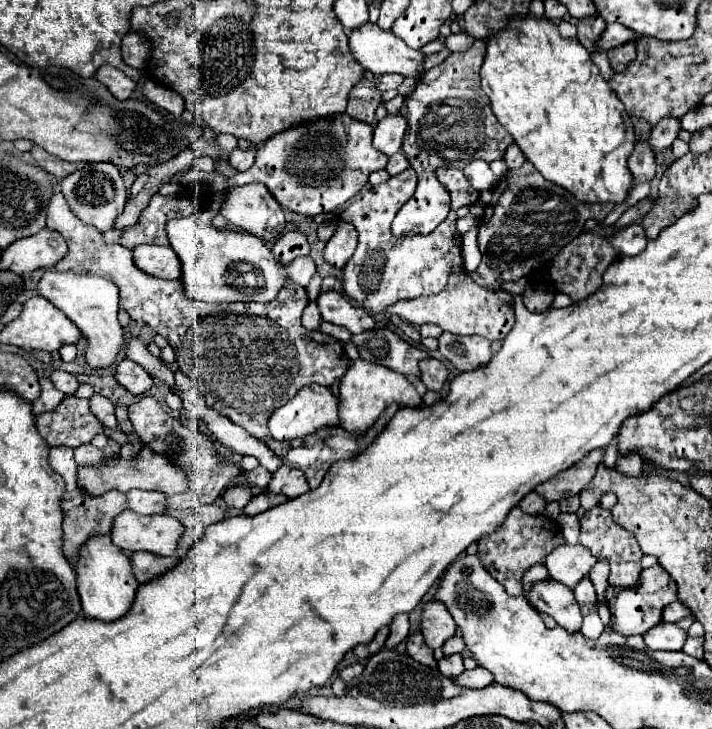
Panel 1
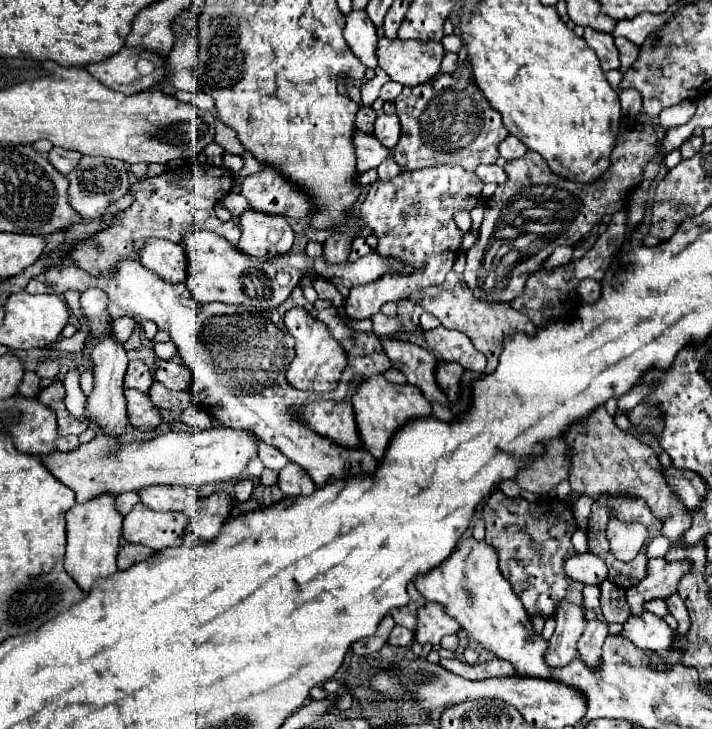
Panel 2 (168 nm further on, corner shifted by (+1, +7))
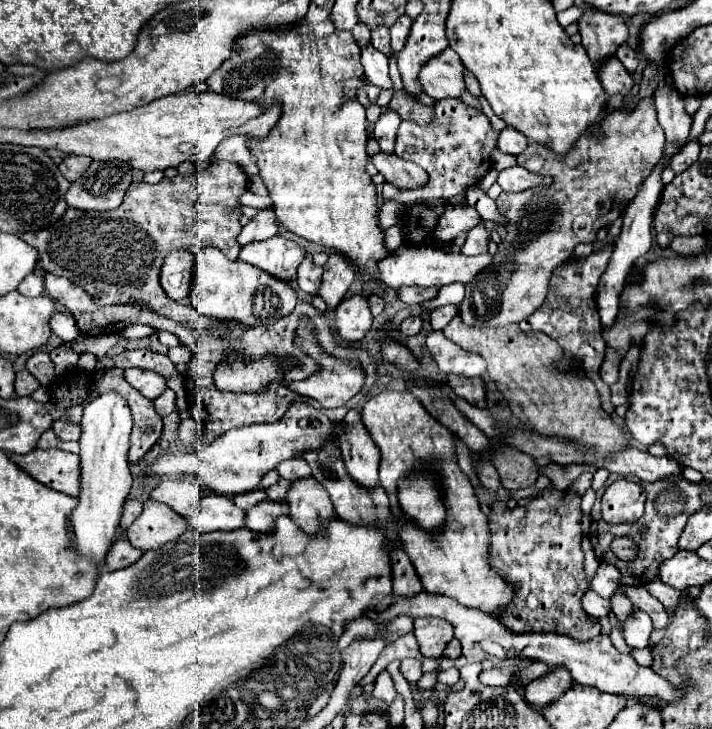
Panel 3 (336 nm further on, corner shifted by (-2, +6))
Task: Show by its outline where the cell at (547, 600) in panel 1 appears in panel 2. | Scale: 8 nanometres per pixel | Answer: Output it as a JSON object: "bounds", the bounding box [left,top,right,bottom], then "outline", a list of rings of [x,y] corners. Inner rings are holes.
{"bounds":[546,600,586,668],"outline":[[[560,600],[556,604],[556,632],[548,642],[550,644],[546,652],[548,664],[558,668],[578,656],[576,642],[580,640],[584,626],[586,626],[586,616],[578,604],[570,600]]]}

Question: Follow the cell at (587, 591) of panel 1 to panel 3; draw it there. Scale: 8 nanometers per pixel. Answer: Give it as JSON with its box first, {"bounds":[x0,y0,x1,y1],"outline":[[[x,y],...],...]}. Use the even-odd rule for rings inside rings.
{"bounds":[583,591,611,617],"outline":[[[587,591],[583,595],[583,609],[589,613],[589,615],[595,615],[595,617],[607,617],[609,611],[611,611],[611,603],[603,597],[599,597],[595,591]]]}

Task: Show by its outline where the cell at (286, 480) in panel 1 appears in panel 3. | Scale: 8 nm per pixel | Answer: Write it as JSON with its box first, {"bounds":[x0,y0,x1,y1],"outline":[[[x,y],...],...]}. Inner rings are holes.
{"bounds":[287,479,337,537],"outline":[[[315,479],[295,481],[287,495],[287,505],[297,527],[311,537],[323,533],[325,525],[337,517],[327,489],[323,489]]]}

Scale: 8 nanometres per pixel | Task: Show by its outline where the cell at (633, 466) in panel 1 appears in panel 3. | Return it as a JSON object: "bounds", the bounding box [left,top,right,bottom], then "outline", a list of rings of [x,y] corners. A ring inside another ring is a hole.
{"bounds":[519,245,613,413],"outline":[[[603,245],[599,249],[595,249],[595,253],[591,253],[589,257],[581,257],[581,259],[573,259],[567,265],[561,265],[555,269],[551,283],[549,283],[549,293],[545,299],[545,305],[537,311],[539,313],[547,311],[547,305],[553,307],[553,325],[549,325],[549,321],[545,319],[545,323],[539,325],[529,325],[529,321],[523,321],[519,327],[523,331],[541,331],[547,333],[551,339],[555,339],[569,355],[573,355],[575,359],[581,361],[583,371],[587,373],[587,377],[595,383],[597,393],[601,397],[601,407],[607,409],[607,413],[613,413],[613,405],[609,401],[609,385],[605,385],[599,377],[599,367],[603,363],[605,357],[605,341],[603,341],[603,329],[599,327],[599,317],[597,317],[597,309],[595,309],[595,289],[597,283],[601,279],[601,275],[605,273],[605,267],[609,263],[613,245]]]}

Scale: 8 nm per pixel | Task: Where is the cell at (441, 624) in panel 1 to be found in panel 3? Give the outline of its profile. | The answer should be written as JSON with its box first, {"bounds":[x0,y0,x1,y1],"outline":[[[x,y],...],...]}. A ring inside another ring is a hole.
{"bounds":[415,619,453,657],"outline":[[[415,619],[415,637],[423,657],[441,657],[447,643],[453,639],[451,623],[439,619]]]}

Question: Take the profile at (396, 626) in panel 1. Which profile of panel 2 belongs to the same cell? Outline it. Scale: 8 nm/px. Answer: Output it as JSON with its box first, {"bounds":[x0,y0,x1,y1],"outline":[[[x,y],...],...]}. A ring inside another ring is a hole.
{"bounds":[388,626,414,646],"outline":[[[396,626],[392,632],[390,632],[390,638],[388,638],[388,644],[392,646],[410,646],[414,640],[412,632],[408,628],[402,628],[402,626]]]}

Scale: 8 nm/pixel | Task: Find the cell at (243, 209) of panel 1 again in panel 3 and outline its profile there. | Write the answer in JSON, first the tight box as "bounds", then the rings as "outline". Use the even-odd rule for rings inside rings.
{"bounds":[239,237,305,283],"outline":[[[271,237],[267,241],[241,247],[239,259],[285,283],[291,283],[299,263],[305,259],[305,249],[285,237]]]}

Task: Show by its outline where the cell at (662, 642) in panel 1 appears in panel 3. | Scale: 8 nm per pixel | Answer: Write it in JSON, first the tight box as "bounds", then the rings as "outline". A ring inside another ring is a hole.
{"bounds":[621,609,653,649],"outline":[[[633,609],[631,617],[627,617],[621,625],[623,639],[627,641],[627,645],[631,645],[635,649],[645,649],[649,645],[651,631],[653,631],[651,617],[641,609]]]}

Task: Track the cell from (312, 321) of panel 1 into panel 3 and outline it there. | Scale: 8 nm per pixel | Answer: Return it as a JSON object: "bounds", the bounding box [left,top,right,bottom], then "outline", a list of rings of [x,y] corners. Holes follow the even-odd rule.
{"bounds":[317,253,355,307],"outline":[[[331,253],[323,269],[323,281],[319,285],[317,295],[327,305],[337,307],[349,291],[349,285],[353,283],[355,271],[351,269],[351,265],[347,265],[347,261],[343,261],[343,257],[339,257],[339,253]]]}

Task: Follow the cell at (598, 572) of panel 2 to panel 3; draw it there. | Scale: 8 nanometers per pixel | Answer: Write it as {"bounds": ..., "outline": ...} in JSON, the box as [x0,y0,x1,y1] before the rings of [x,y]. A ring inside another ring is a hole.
{"bounds":[591,563,621,599],"outline":[[[601,563],[591,581],[591,589],[597,591],[601,597],[611,599],[611,595],[619,587],[619,579],[621,579],[621,571],[613,563]]]}

